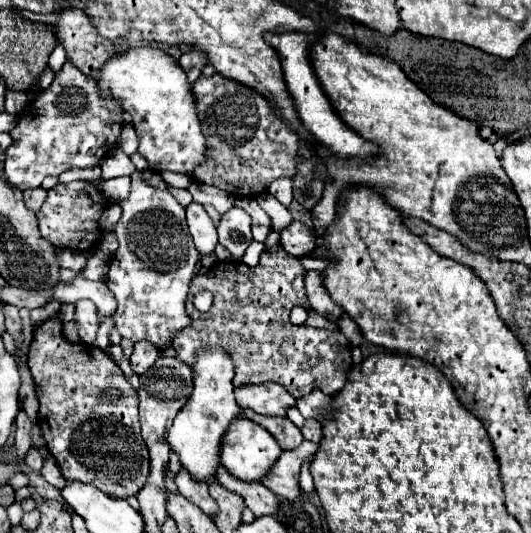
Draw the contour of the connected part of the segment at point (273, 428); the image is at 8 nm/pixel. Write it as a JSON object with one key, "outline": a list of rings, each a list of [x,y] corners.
{"outline":[[[245,410],[245,416],[259,426],[263,426],[281,446],[281,450],[295,450],[303,442],[301,430],[295,428],[295,424],[289,418],[271,418],[271,416],[261,416],[253,410]]]}

